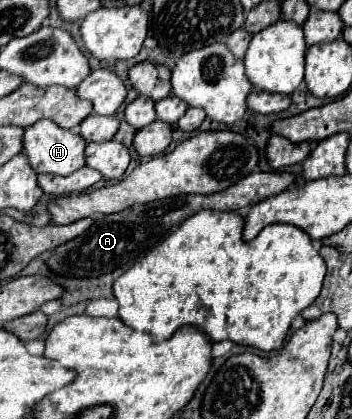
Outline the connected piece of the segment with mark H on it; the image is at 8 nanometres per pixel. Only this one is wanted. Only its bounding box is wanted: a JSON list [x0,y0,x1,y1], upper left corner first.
[24,119,86,175]

